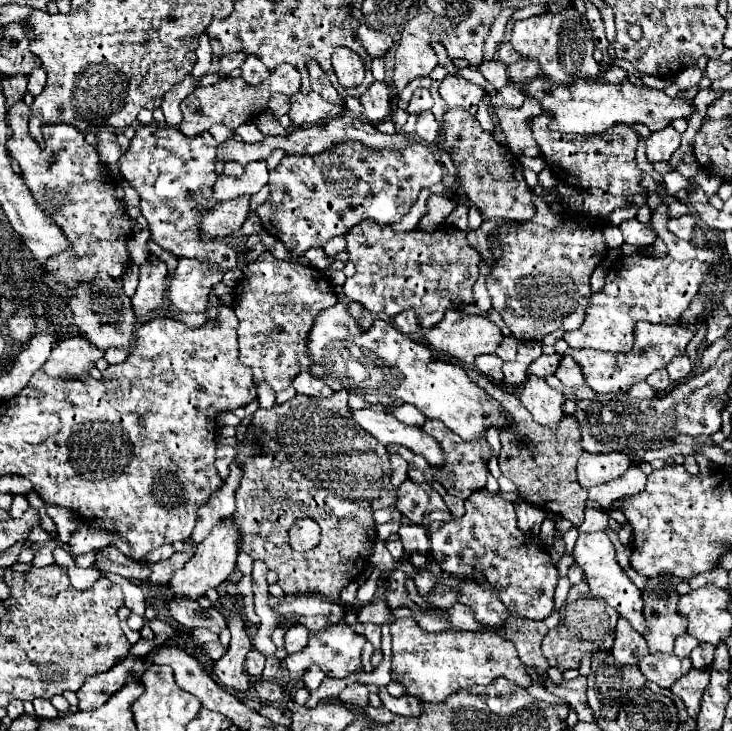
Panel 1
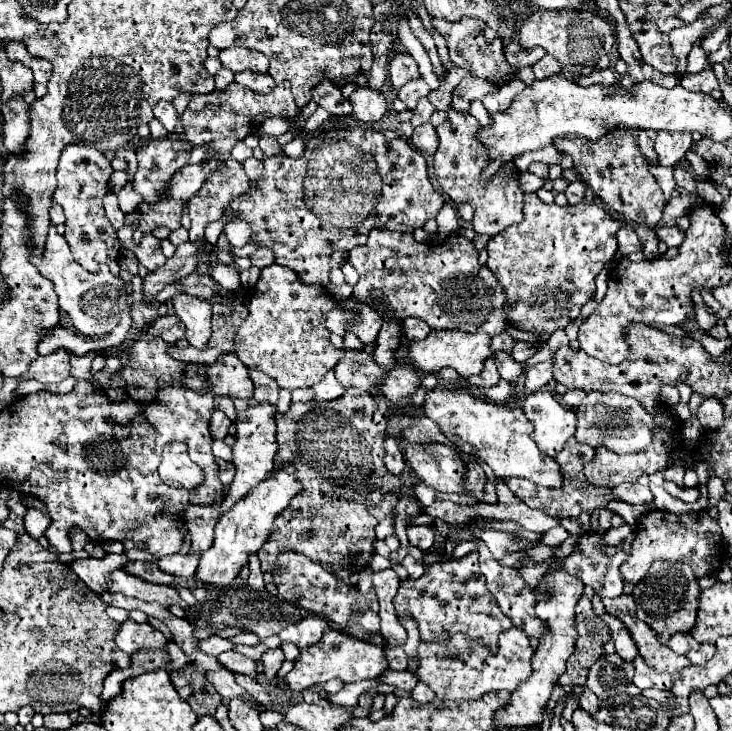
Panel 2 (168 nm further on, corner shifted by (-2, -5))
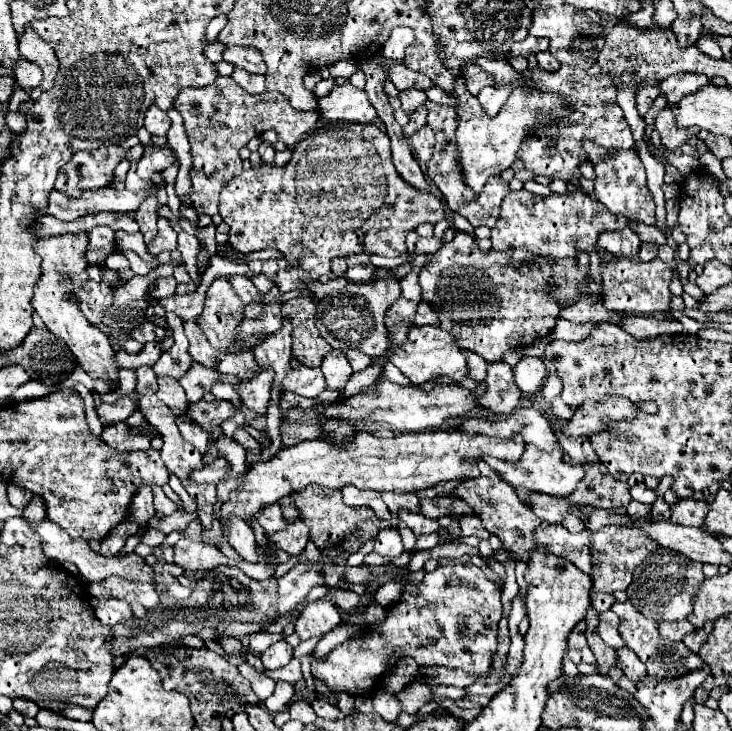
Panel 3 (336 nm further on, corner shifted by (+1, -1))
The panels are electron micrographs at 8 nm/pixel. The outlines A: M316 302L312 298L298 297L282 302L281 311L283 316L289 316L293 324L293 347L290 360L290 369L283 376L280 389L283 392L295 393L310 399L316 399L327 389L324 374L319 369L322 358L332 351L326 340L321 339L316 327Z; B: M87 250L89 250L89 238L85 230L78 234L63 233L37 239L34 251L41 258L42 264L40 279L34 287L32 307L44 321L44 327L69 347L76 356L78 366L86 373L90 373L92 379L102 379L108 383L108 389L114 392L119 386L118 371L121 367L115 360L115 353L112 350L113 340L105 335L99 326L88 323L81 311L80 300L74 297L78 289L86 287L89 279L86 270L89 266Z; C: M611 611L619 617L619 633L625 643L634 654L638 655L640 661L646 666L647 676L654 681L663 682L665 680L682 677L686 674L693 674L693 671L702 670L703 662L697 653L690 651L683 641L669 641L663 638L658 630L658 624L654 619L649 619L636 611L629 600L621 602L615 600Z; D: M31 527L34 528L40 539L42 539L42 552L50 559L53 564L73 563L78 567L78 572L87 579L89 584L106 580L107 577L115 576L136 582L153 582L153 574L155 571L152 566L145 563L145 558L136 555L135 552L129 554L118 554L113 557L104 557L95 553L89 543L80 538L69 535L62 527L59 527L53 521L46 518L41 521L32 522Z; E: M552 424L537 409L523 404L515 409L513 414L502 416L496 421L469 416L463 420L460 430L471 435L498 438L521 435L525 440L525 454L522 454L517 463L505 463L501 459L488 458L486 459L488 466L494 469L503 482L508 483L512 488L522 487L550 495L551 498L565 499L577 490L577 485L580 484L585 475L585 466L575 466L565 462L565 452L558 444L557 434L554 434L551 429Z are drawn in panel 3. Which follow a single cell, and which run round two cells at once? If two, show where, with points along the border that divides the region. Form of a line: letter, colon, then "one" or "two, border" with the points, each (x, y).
A: two, border (293, 355), (299, 362), (304, 362), (308, 366), (318, 368)
B: one
C: one
D: one
E: one

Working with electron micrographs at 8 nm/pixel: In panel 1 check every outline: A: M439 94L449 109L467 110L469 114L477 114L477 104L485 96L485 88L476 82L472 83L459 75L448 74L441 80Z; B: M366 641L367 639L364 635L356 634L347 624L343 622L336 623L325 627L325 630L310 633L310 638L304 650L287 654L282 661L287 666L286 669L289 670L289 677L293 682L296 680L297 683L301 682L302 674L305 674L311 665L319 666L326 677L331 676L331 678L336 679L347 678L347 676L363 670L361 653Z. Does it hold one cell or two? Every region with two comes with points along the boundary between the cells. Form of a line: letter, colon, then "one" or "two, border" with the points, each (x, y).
A: one
B: one

